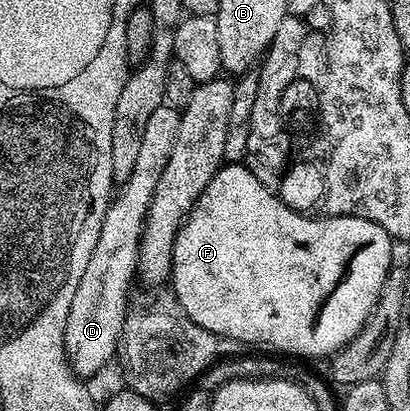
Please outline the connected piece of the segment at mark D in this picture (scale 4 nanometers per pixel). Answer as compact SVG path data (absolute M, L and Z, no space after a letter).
M166 104L160 105L149 116L144 138L140 142L140 155L136 157L136 166L132 169L132 174L121 181L117 189L118 197L103 214L98 237L85 253L88 266L84 266L84 274L80 274L76 294L72 296L64 334L66 358L79 378L96 375L110 359L115 359L118 340L126 324L126 295L130 292L130 279L135 279L136 276L138 251L142 245L148 206L152 202L152 196L156 194L160 174L164 174L164 166L168 166L168 158L172 158L172 145L176 142L176 130L181 121L179 109L170 108Z

